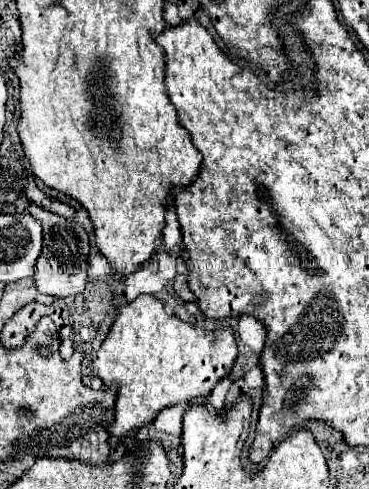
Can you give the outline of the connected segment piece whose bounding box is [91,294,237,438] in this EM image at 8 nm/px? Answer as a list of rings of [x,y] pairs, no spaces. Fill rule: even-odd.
[[[143,294],[135,298],[133,302],[127,302],[119,308],[117,320],[113,322],[113,328],[103,342],[103,346],[97,352],[97,358],[93,360],[91,368],[93,374],[103,380],[105,388],[115,388],[117,398],[115,398],[115,420],[107,428],[109,436],[113,438],[125,438],[129,434],[137,434],[143,426],[155,420],[155,416],[175,404],[197,404],[205,396],[213,392],[219,380],[223,380],[231,368],[235,366],[237,360],[237,344],[233,336],[233,328],[225,330],[215,330],[207,332],[201,328],[195,328],[191,324],[181,322],[175,316],[169,316],[165,312],[165,306],[161,300]]]

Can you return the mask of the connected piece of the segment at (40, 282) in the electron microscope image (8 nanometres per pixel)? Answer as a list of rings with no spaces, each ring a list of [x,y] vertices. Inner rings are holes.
[[[29,204],[29,214],[37,218],[43,226],[43,254],[35,270],[35,282],[39,290],[43,290],[43,294],[51,294],[57,298],[83,292],[83,286],[87,282],[87,256],[89,256],[89,236],[83,230],[83,226],[73,220],[63,220],[57,214],[51,214],[35,204]]]

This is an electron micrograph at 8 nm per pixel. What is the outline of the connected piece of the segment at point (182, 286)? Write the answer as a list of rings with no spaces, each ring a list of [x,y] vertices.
[[[177,274],[175,276],[175,294],[179,294],[183,300],[195,300],[195,296],[191,294],[191,290],[187,288],[185,274]]]

